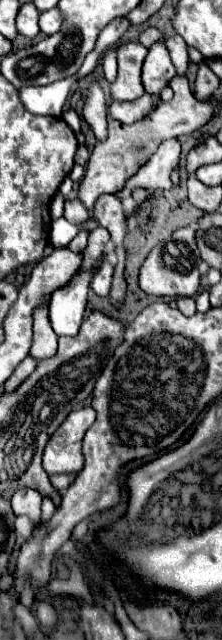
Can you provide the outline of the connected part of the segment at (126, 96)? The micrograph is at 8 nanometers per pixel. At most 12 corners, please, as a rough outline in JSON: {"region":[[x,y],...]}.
{"region":[[139,42],[119,46],[119,74],[113,100],[145,94],[141,66],[147,48]]}

